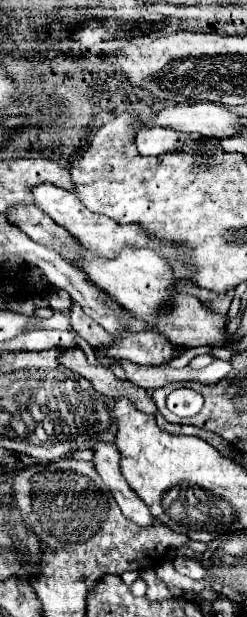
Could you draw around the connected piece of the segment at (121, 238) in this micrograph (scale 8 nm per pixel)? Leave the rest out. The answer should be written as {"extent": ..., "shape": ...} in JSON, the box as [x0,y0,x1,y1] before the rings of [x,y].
{"extent":[32,183,158,259],"shape":[[[40,183],[36,187],[32,187],[32,195],[34,195],[34,205],[38,209],[42,209],[46,215],[50,215],[60,227],[64,227],[66,231],[70,231],[76,239],[80,239],[90,251],[96,251],[96,255],[106,255],[108,259],[114,259],[118,255],[118,251],[126,245],[132,245],[132,247],[148,247],[148,249],[154,249],[158,251],[158,241],[156,239],[148,239],[140,227],[136,225],[118,225],[114,223],[112,219],[108,217],[102,217],[102,215],[96,215],[92,211],[88,211],[78,199],[74,193],[66,191],[66,189],[60,189],[60,187],[54,187],[52,183]]]}

